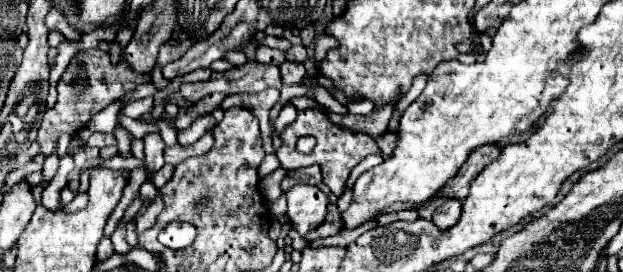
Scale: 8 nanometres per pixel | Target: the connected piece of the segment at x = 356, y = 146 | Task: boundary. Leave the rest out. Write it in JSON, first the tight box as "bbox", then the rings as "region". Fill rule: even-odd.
{"bbox":[277,110,381,196],"region":[[[301,110],[297,114],[297,120],[293,124],[289,124],[283,132],[281,132],[281,138],[283,138],[283,146],[277,150],[277,158],[281,160],[281,167],[291,171],[301,168],[301,166],[311,166],[311,164],[317,164],[321,166],[321,174],[323,174],[323,182],[329,186],[329,190],[335,194],[335,196],[341,196],[343,190],[345,190],[345,182],[351,174],[351,170],[369,154],[381,154],[379,146],[375,144],[375,140],[369,136],[369,134],[363,134],[363,132],[353,132],[353,130],[347,130],[347,128],[341,128],[337,124],[333,124],[323,112],[319,110]],[[301,136],[313,136],[317,140],[315,148],[311,154],[301,154],[297,148],[295,148],[295,142],[301,138]]]}

